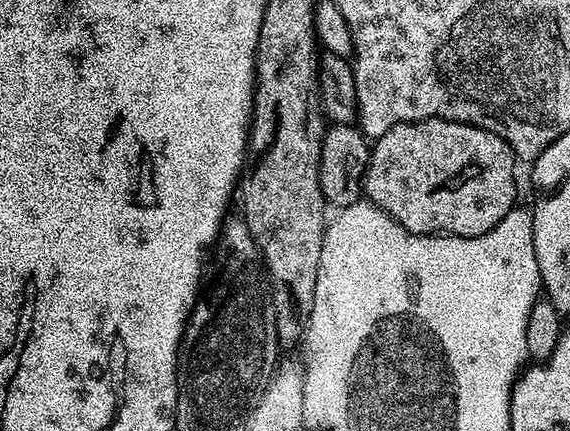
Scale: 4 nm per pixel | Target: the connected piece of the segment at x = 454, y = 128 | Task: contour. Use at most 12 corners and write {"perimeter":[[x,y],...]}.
{"perimeter":[[447,118],[373,143],[364,194],[409,234],[515,209],[500,136]]}

